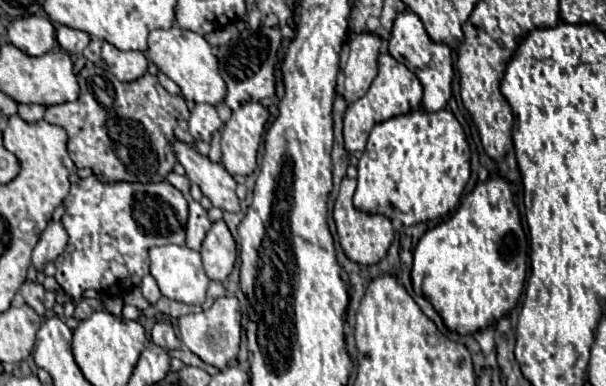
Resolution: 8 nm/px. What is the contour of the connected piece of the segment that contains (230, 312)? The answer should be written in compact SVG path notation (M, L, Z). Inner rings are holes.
M222 296L208 310L202 310L198 314L180 316L178 326L180 326L182 342L206 364L212 364L222 370L228 366L230 360L238 356L242 326L240 326L240 306L238 306L236 296Z

